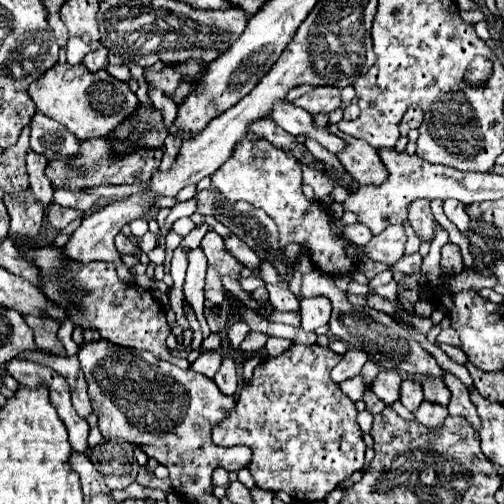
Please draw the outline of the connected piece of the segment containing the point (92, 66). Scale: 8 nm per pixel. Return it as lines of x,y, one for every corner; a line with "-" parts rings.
102,47
102,51
90,51
84,61
82,61
92,73
100,71
100,69
106,69
108,67
108,51
106,47

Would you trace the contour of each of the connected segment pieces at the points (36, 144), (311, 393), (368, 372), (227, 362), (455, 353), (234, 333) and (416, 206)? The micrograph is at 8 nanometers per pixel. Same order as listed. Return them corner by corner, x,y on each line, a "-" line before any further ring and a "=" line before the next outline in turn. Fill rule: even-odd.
34,113
30,121
30,149
44,155
48,161
72,159
78,155
80,141
64,125
48,119
42,113
=
294,343
288,351
256,367
250,385
242,385
234,411
228,419
222,419
212,427
212,441
218,445
248,445
252,449
254,455
248,469
260,489
272,493
284,491
300,503
324,501
332,489
336,489
344,479
350,479
354,471
362,469
366,445
362,439
364,433
356,423
358,411
330,379
330,371
340,359
342,355
334,353
330,347
322,347
318,343
=
365,363
364,367
362,367
362,379
364,379
364,385
366,387
372,387
372,381
376,379
376,375
380,373
380,369
378,369
378,365
376,363
=
230,355
224,357
224,363
220,365
220,371
214,375
216,385
224,395
234,395
238,389
238,373
236,373
236,363
=
436,343
444,353
446,353
450,359
465,365
467,362
466,354
461,349
457,349
455,347
452,347
446,343
=
234,321
232,325
226,327
226,333
228,333
228,337
230,337
232,347
238,349
238,345
242,343
242,339
244,339
246,333
248,333
248,325
246,325
246,321
=
418,199
408,207
408,221
412,223
416,235
422,241
432,241
434,239
436,219
430,211
430,201
428,199

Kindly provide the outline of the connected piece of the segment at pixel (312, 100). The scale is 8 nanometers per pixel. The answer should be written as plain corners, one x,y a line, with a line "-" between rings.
314,87
310,93
302,95
294,101
308,113
330,113
342,105
340,101
340,89
338,87

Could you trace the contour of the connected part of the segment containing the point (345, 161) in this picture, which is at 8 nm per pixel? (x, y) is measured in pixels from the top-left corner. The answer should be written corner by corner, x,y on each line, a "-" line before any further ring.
328,125
328,131
340,135
346,143
344,151
340,151
340,155
336,155
340,159
340,163
344,165
344,169
360,183
360,185
380,185
386,181
386,169
378,157
378,151
374,147
370,147
368,143
360,141
360,139
352,139
348,135
342,135
342,131
338,129
338,125

